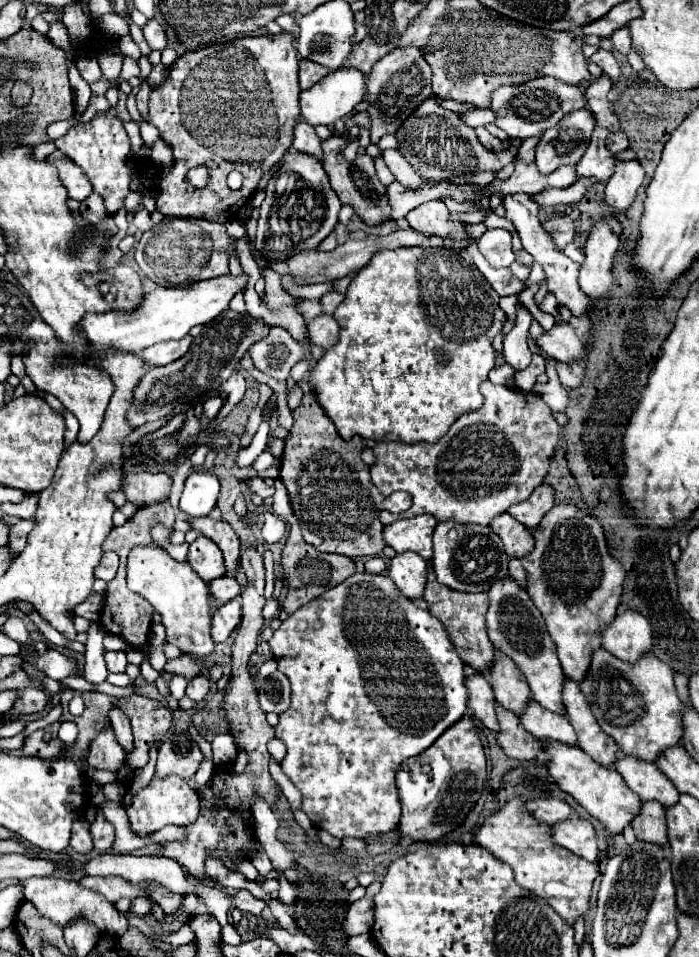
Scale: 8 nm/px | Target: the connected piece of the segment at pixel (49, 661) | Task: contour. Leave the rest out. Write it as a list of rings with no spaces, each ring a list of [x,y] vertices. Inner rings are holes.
[[[48,650],[42,656],[32,652],[30,656],[26,656],[26,662],[36,664],[36,668],[40,672],[44,672],[46,676],[50,676],[54,680],[64,680],[64,678],[70,678],[70,676],[78,674],[78,662],[74,658],[64,656],[58,650]]]

